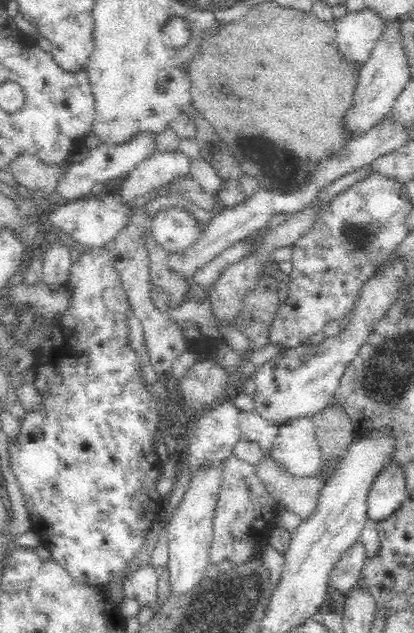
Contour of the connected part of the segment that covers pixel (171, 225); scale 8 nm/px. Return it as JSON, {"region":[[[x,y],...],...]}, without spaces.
{"region":[[[178,208],[158,212],[154,222],[153,238],[166,252],[185,247],[196,235],[197,220]]]}

